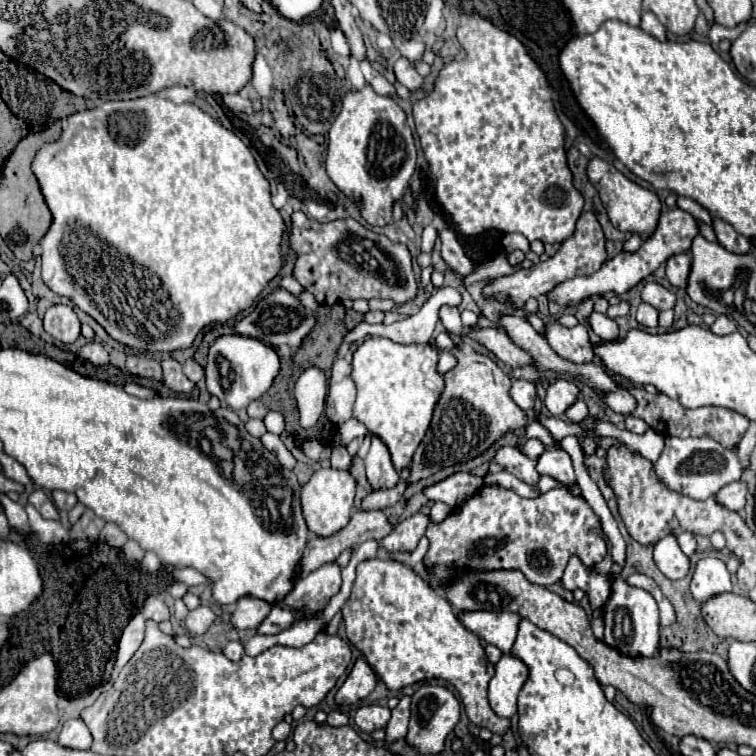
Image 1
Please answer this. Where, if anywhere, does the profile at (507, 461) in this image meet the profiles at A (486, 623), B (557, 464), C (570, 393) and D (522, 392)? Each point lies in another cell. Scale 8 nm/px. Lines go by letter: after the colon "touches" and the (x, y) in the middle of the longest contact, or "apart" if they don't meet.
A: apart
B: touches (536, 468)
C: apart
D: apart

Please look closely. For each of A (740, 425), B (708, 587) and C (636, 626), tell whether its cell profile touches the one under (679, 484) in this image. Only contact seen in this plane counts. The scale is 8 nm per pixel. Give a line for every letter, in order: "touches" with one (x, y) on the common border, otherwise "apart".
A: touches (702, 437)
B: apart
C: apart

